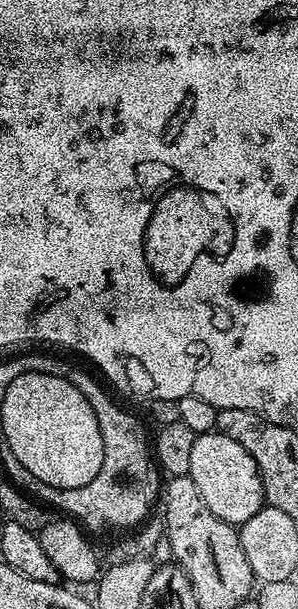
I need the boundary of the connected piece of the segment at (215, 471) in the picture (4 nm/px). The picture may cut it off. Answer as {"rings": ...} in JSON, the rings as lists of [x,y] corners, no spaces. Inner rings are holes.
{"rings":[[[217,432],[197,435],[192,444],[189,475],[196,488],[200,488],[204,504],[208,504],[208,508],[212,508],[212,512],[230,526],[240,528],[263,508],[262,477],[256,468],[256,460],[252,460],[248,451],[228,436]]]}

